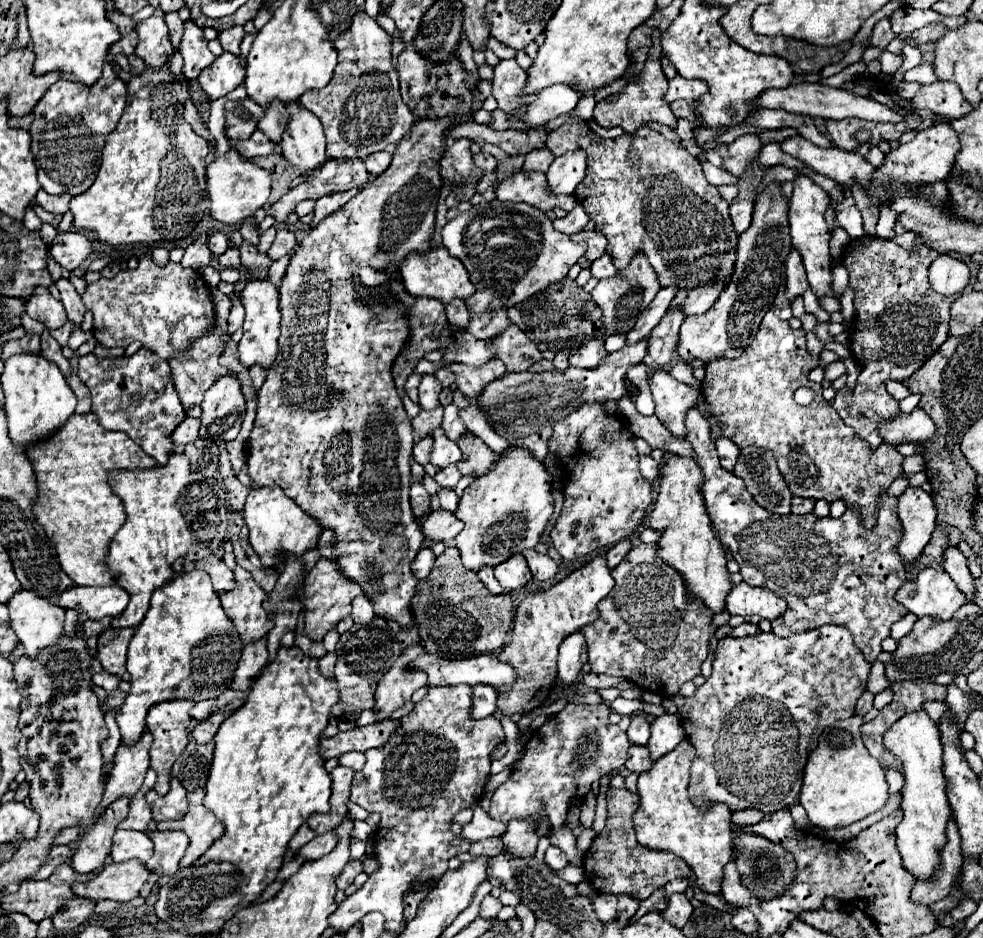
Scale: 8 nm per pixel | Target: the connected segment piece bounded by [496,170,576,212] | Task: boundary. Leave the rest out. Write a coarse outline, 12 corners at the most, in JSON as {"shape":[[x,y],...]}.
{"shape":[[518,172],[496,186],[502,202],[570,212],[576,198],[548,190],[544,172]]}

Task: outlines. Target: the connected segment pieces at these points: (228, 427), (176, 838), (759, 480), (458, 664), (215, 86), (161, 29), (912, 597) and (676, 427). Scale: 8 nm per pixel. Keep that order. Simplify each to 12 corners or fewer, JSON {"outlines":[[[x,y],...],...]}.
{"outlines":[[[222,376],[202,400],[200,436],[234,440],[246,400]],[[148,832],[146,868],[174,874],[188,848],[184,832]],[[742,448],[732,472],[762,508],[790,514],[772,452]],[[424,654],[412,668],[432,686],[516,684],[514,668],[494,654],[462,660]],[[224,52],[200,72],[208,98],[230,94],[244,82],[240,58]],[[160,6],[136,22],[136,56],[154,68],[174,48]],[[920,570],[896,592],[918,618],[950,620],[966,604],[956,582]],[[670,372],[650,374],[658,420],[686,436],[684,414],[700,392]]]}

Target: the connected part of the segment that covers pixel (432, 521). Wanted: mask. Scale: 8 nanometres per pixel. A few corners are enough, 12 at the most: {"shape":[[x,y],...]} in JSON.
{"shape":[[432,510],[422,524],[426,538],[450,542],[462,530],[454,512]]}

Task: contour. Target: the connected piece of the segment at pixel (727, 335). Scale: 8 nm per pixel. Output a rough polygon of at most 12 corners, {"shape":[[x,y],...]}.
{"shape":[[778,182],[756,198],[734,272],[678,356],[736,358],[784,278],[792,242]]}

